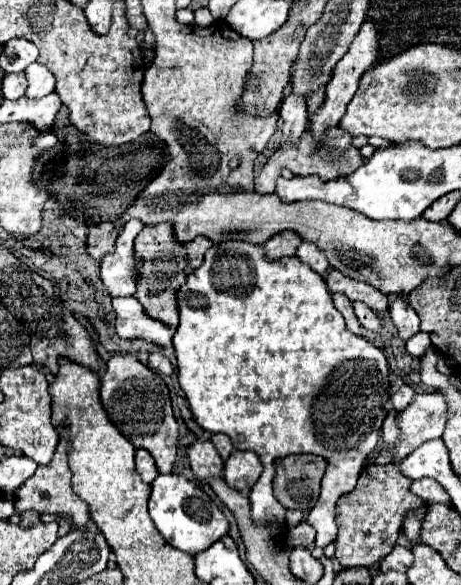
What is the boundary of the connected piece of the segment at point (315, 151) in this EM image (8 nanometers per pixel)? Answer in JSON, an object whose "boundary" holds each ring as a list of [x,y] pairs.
{"boundary":[[[340,127],[326,131],[322,143],[318,145],[314,143],[310,131],[306,131],[306,139],[302,139],[298,147],[282,147],[270,157],[270,161],[262,167],[260,175],[254,179],[254,191],[260,195],[274,193],[274,181],[282,169],[290,169],[294,175],[318,175],[320,179],[336,179],[336,175],[350,175],[350,171],[356,171],[358,165],[364,163],[360,151],[350,141],[352,141],[352,135],[348,135],[346,131],[340,131]]]}

